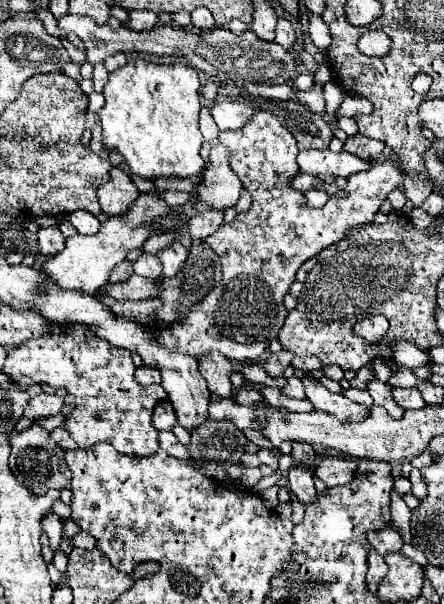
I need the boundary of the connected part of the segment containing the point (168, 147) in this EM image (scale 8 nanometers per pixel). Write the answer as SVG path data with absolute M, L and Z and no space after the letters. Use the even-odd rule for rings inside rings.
M141 57L129 59L123 69L117 69L109 75L109 81L103 89L105 95L105 105L99 111L101 127L103 127L103 143L109 149L119 151L129 169L135 175L141 175L145 179L155 179L155 177L191 177L199 175L203 171L203 159L199 155L203 135L199 131L199 75L197 69L191 69L181 63L169 63L169 65L159 65L145 61Z

